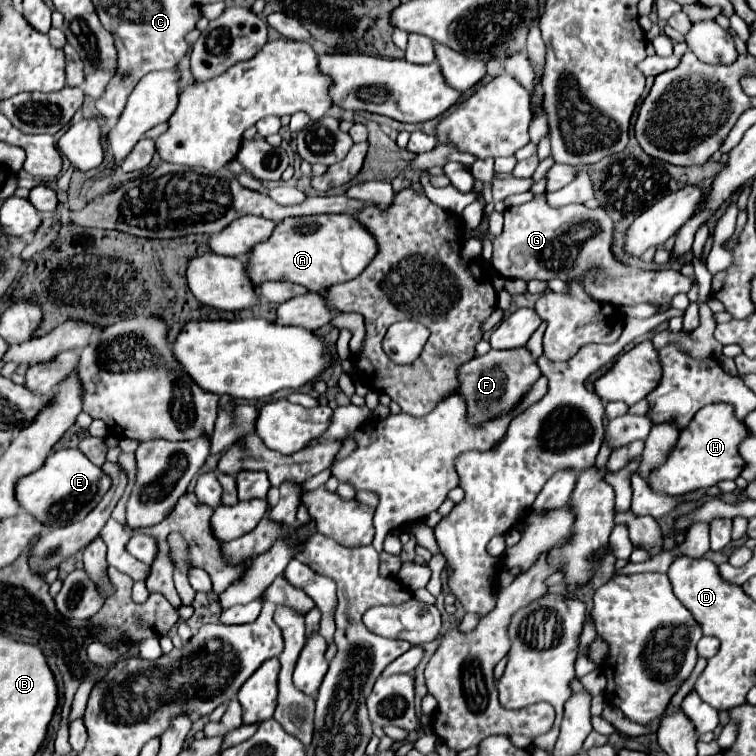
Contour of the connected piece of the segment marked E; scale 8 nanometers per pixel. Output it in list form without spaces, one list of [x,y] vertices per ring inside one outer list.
[[[63,448],[53,452],[45,460],[43,468],[31,472],[31,476],[23,476],[15,484],[15,500],[25,512],[45,526],[45,532],[51,532],[55,526],[67,526],[71,522],[83,520],[97,506],[109,486],[109,476],[91,464],[85,454],[81,454],[77,448]]]

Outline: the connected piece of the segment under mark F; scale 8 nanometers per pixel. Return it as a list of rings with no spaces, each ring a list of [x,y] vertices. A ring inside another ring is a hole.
[[[525,348],[489,350],[485,356],[475,356],[473,360],[461,364],[457,370],[457,394],[463,396],[467,404],[467,422],[473,428],[481,428],[489,420],[511,414],[539,376],[541,372]]]

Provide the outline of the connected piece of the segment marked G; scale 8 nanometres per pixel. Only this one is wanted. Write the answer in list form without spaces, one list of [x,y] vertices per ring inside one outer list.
[[[537,194],[531,202],[521,204],[521,206],[511,206],[505,210],[505,228],[499,236],[495,236],[493,242],[493,256],[491,256],[491,266],[495,268],[497,274],[501,274],[503,278],[521,278],[521,280],[551,280],[551,278],[559,278],[559,280],[573,280],[579,278],[591,270],[599,270],[595,272],[595,278],[589,278],[587,284],[587,292],[593,298],[611,302],[615,306],[631,306],[631,304],[639,304],[639,302],[655,302],[661,304],[661,312],[667,310],[669,300],[679,294],[679,292],[689,292],[693,286],[693,280],[683,276],[681,272],[667,268],[667,270],[643,270],[643,268],[633,268],[629,264],[623,264],[615,258],[611,246],[613,246],[613,230],[615,224],[611,222],[611,218],[607,216],[605,210],[597,208],[591,210],[585,204],[569,204],[563,208],[551,208],[545,200],[543,194]]]

